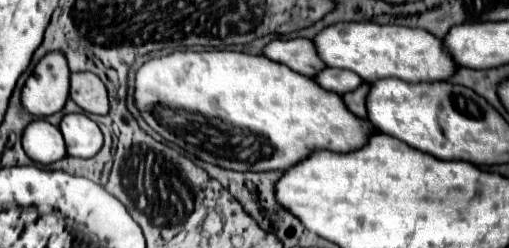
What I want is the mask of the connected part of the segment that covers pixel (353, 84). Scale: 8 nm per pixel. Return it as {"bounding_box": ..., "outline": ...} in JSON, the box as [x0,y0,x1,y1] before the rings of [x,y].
{"bounding_box":[314,67,362,95],"outline":[[[324,67],[322,73],[318,73],[314,77],[314,81],[318,85],[322,85],[326,91],[332,91],[338,95],[354,91],[362,83],[362,79],[356,73],[350,73],[344,69],[334,69],[334,67]]]}

